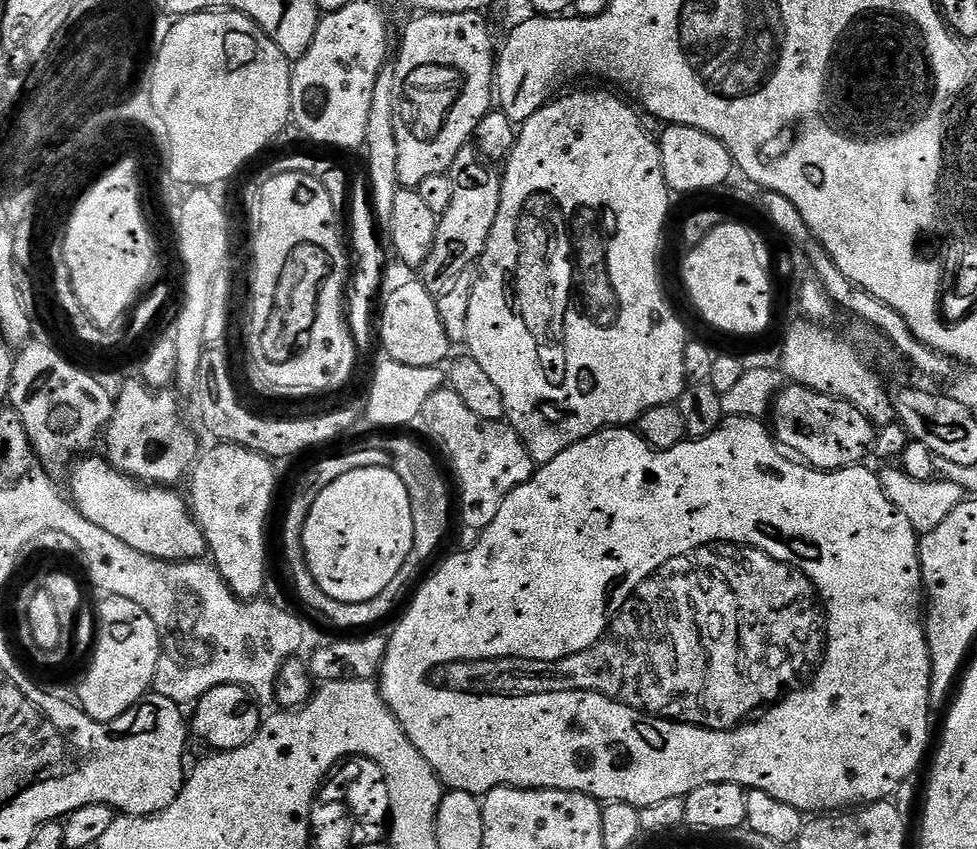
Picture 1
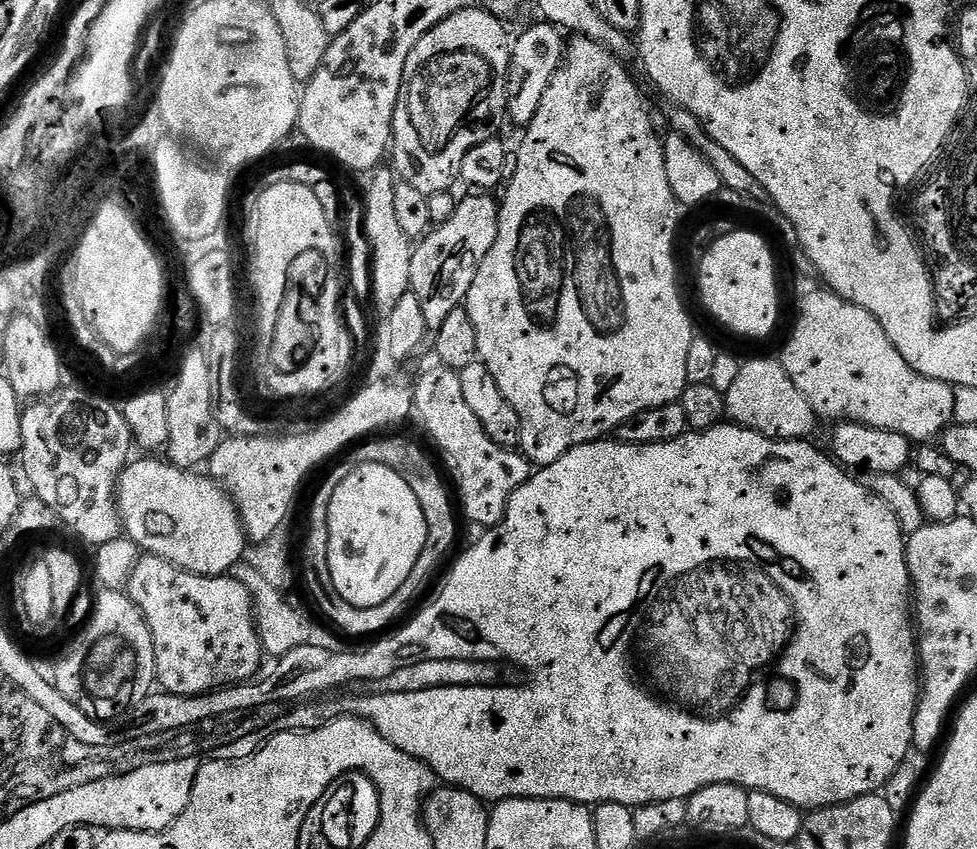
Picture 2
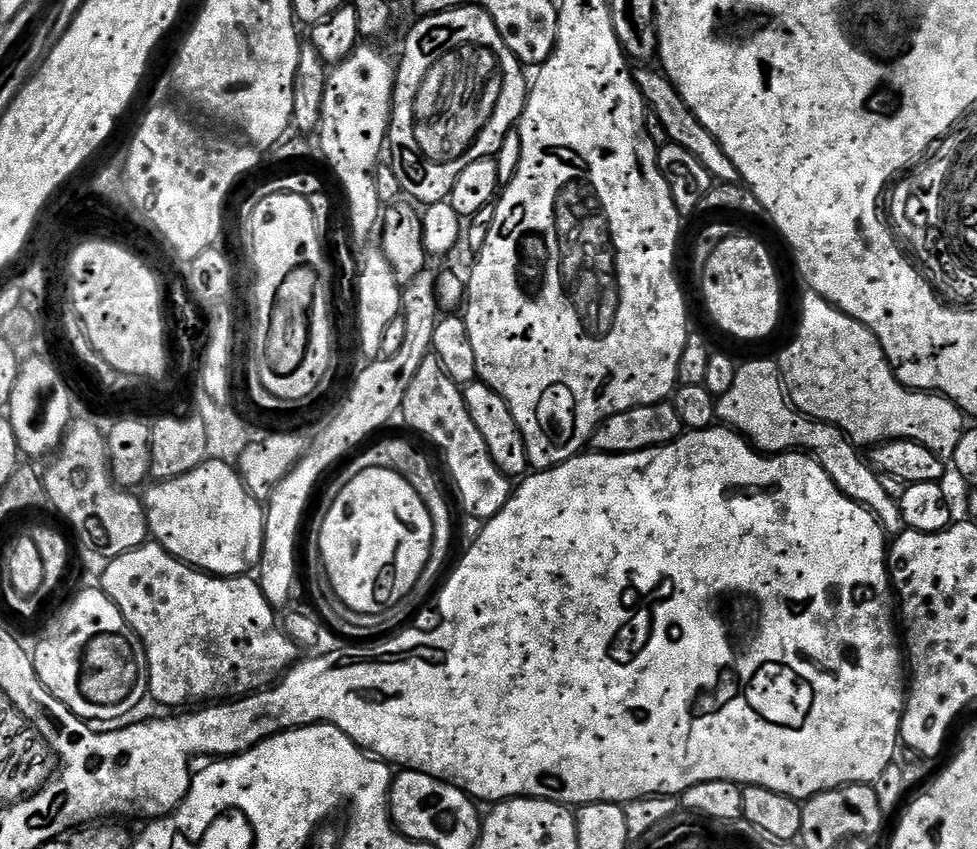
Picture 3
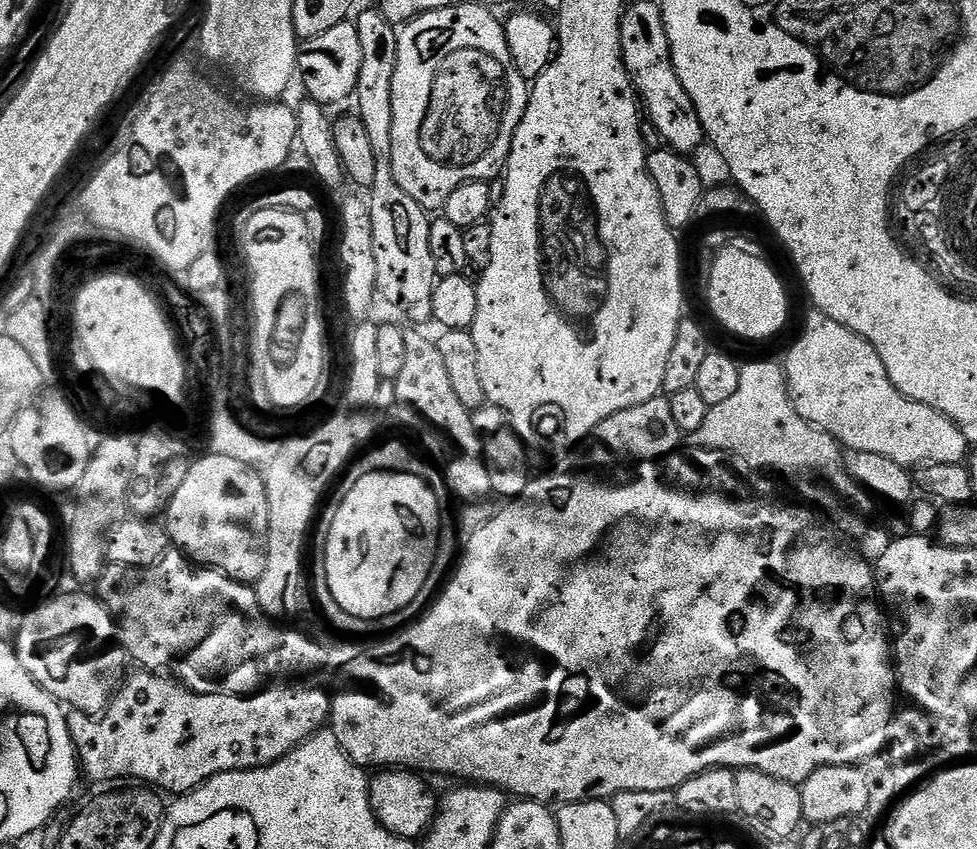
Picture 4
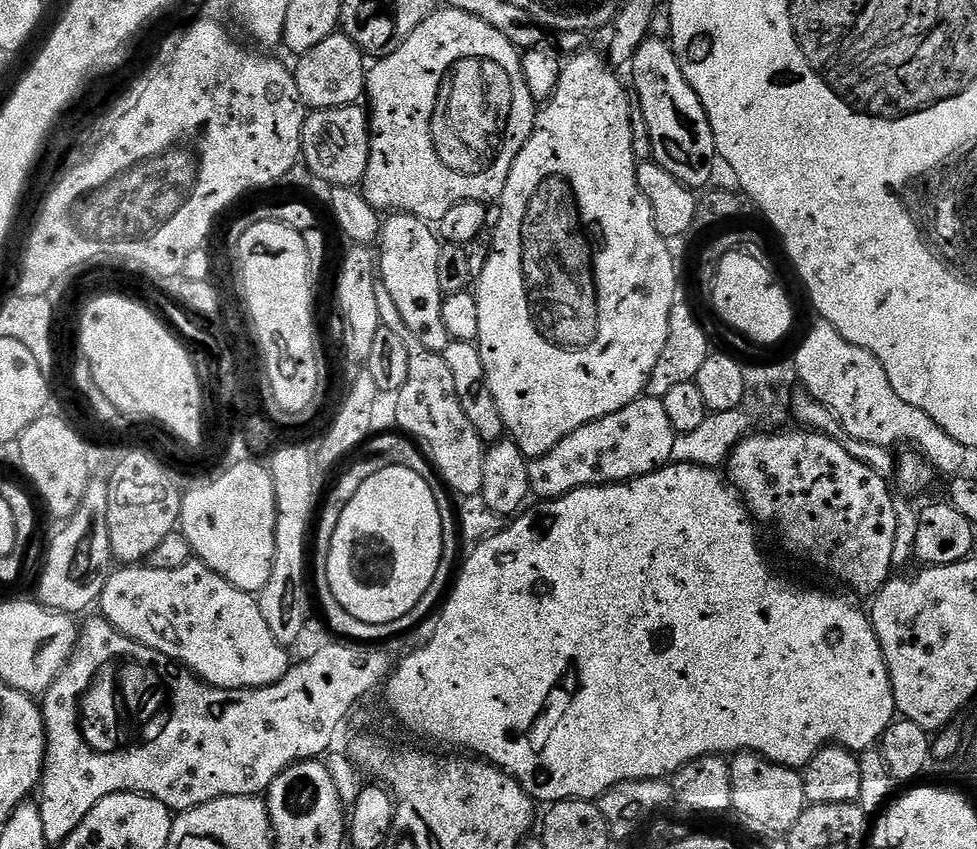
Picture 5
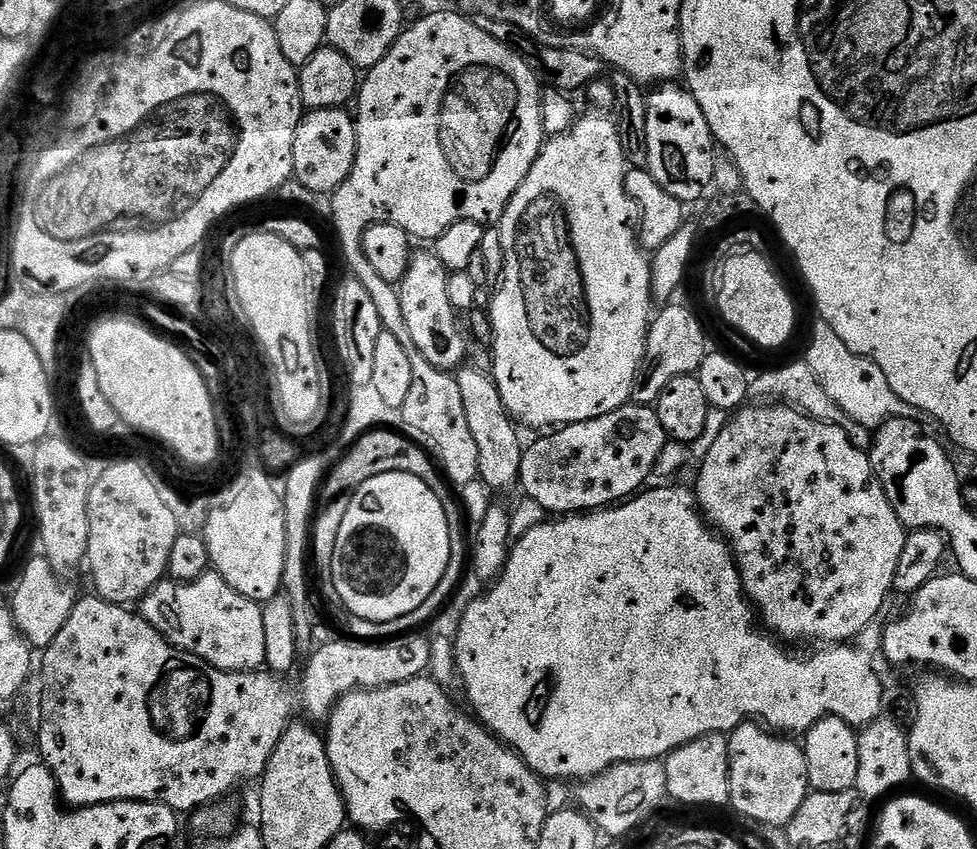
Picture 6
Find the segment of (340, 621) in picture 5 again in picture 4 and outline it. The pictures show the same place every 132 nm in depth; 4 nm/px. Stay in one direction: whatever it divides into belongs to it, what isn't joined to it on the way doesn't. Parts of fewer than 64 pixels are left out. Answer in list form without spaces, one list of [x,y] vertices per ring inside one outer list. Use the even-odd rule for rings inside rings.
[[[433,466],[428,472],[426,483],[430,486],[430,490],[436,496],[436,501],[440,507],[440,537],[436,543],[436,556],[432,560],[432,569],[426,578],[426,582],[422,586],[422,590],[418,594],[418,598],[414,598],[414,602],[410,602],[410,606],[406,606],[395,616],[383,616],[380,620],[363,620],[362,618],[354,618],[354,614],[346,614],[346,610],[342,610],[342,606],[338,606],[338,602],[334,602],[334,594],[330,594],[330,586],[326,580],[320,580],[320,584],[310,584],[311,591],[316,595],[316,600],[320,603],[320,608],[324,611],[324,616],[337,628],[340,632],[353,632],[356,636],[372,636],[375,632],[380,632],[383,628],[392,628],[396,630],[403,629],[405,626],[417,621],[425,612],[428,611],[430,605],[435,601],[438,590],[443,589],[448,583],[453,571],[454,565],[458,560],[458,544],[456,548],[456,538],[458,539],[458,516],[453,510],[453,497],[448,491],[448,484],[444,481],[444,473],[439,467]]]

